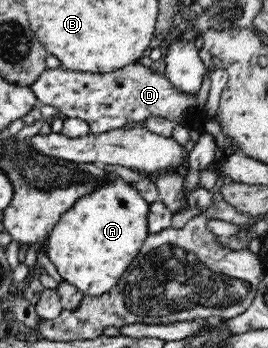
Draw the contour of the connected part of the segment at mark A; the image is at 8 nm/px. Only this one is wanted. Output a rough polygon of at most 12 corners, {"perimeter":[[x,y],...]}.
{"perimeter":[[120,176],[63,212],[46,255],[84,295],[139,255],[150,204]]}

